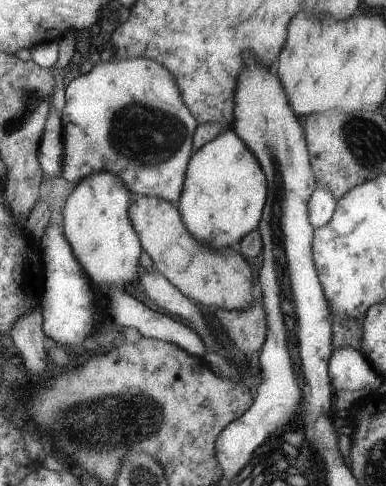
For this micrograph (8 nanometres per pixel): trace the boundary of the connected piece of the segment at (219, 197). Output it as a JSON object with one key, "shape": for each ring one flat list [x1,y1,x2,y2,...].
{"shape":[[231,129,222,130,216,137,191,154,183,181,183,191,176,206,184,229,200,243,214,249,235,247,243,235,259,225,267,199,267,178,252,150]]}

